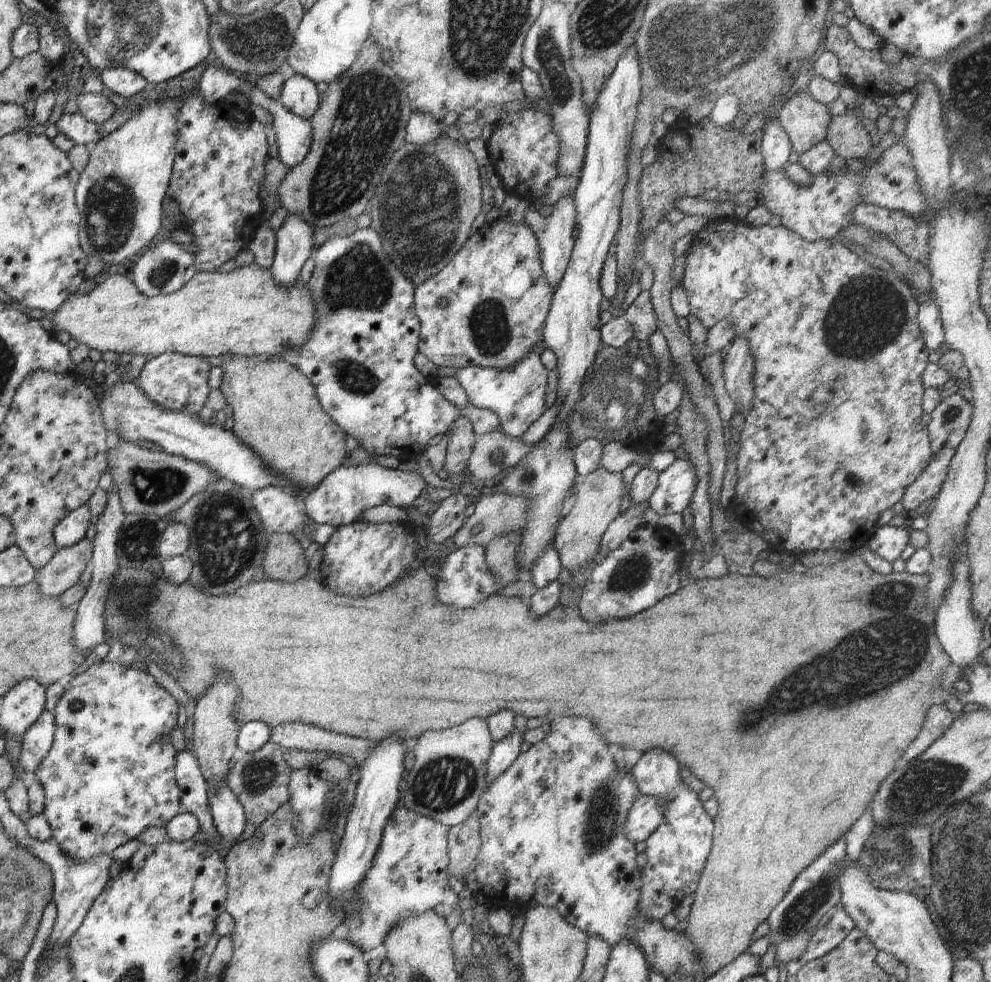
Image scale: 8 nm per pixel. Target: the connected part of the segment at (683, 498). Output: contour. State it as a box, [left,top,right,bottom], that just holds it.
[648,459,697,516]

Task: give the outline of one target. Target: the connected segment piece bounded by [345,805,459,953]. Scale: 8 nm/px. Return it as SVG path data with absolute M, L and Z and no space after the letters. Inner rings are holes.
M401 805L393 810L372 866L358 888L360 908L345 918L349 930L348 942L356 944L362 953L370 951L384 943L390 928L402 918L424 914L435 907L447 910L459 904L458 895L449 886L446 872L449 864L448 830L448 827Z

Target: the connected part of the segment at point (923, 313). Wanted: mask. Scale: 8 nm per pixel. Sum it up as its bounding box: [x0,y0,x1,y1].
[916,300,944,352]

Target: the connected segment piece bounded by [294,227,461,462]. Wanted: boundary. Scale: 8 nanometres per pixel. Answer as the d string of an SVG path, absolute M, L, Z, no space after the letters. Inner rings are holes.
M364 228L356 230L349 236L334 236L328 242L324 242L322 246L313 255L314 271L310 281L307 283L314 310L316 310L316 324L312 328L312 334L308 338L308 342L304 344L302 350L298 350L298 362L294 368L306 376L308 381L316 390L320 405L327 416L339 427L347 436L352 436L359 442L359 446L368 452L368 455L374 462L382 460L382 456L392 456L392 454L401 453L415 456L425 451L428 442L435 436L444 435L450 430L454 420L461 415L460 408L451 404L438 392L435 380L424 377L414 366L414 356L418 353L418 344L420 343L420 322L414 312L414 292L415 286L412 280L408 280L406 276L402 276L402 272L392 264L390 258L385 254L382 248L382 242L378 238L378 234L372 228ZM422 386L426 386L426 392L418 392Z

